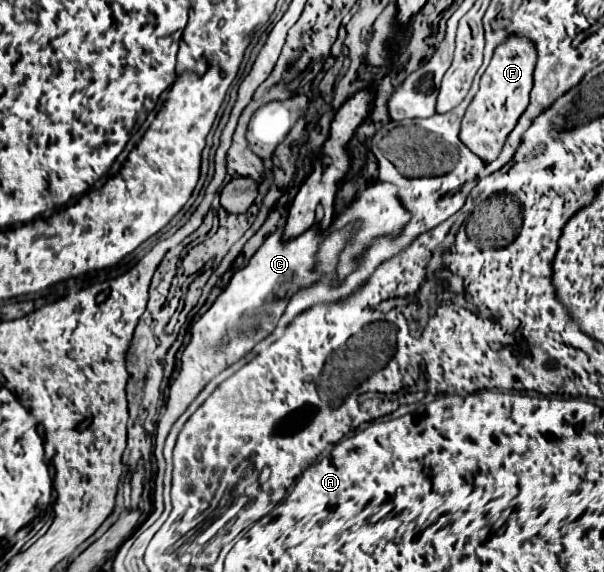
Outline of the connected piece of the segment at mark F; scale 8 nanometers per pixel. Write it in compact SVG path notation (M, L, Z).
M508 35L504 43L494 51L490 67L482 75L480 91L472 99L462 119L460 139L468 145L472 153L476 153L486 163L494 161L504 147L506 137L516 127L518 119L526 111L530 103L530 87L534 87L534 69L538 61L536 45L526 35Z

